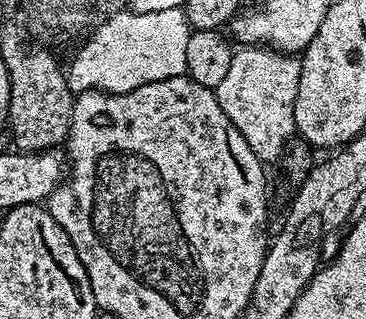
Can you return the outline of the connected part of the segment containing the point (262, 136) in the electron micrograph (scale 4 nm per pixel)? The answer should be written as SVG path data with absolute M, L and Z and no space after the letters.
M245 46L238 49L231 60L231 69L223 84L215 87L219 100L219 108L227 112L227 120L239 128L243 140L251 144L251 152L259 156L263 164L270 164L290 145L289 137L294 137L297 125L295 124L295 96L299 92L299 72L301 71L300 57L292 54L283 54L279 50L271 50L267 46Z

